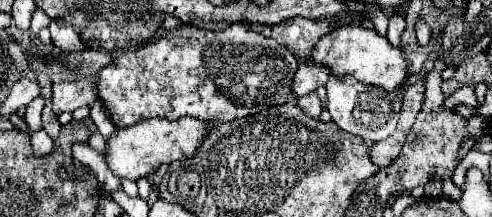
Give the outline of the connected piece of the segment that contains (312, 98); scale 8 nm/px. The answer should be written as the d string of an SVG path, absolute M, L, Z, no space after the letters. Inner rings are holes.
M309 93L305 97L299 97L297 105L301 107L301 111L305 115L311 115L311 117L319 117L321 115L321 101L319 101L317 93Z

